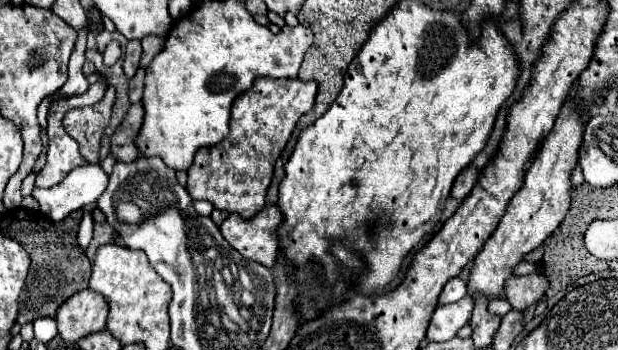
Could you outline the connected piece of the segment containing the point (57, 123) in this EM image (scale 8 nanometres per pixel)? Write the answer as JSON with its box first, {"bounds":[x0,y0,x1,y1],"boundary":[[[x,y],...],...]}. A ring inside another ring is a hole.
{"bounds":[35,83,105,187],"boundary":[[[93,83],[89,91],[85,91],[83,95],[73,95],[55,101],[55,105],[49,111],[49,125],[47,125],[47,133],[49,133],[47,163],[39,171],[35,187],[55,187],[65,179],[65,175],[71,169],[85,163],[83,157],[79,157],[77,141],[73,137],[67,137],[67,131],[63,129],[63,117],[69,109],[99,103],[103,95],[105,95],[105,87],[101,83]]]}

